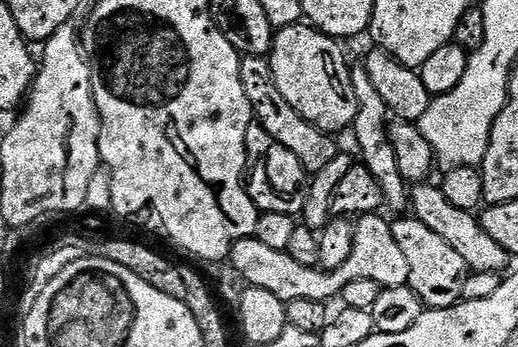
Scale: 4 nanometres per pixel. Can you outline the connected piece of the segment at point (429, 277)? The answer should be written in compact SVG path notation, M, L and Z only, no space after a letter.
M397 218L392 221L392 226L395 242L399 242L404 256L407 257L408 287L419 294L426 309L449 308L452 304L462 303L463 282L467 282L470 271L461 255L443 237L435 234L435 230L423 226L419 219Z

